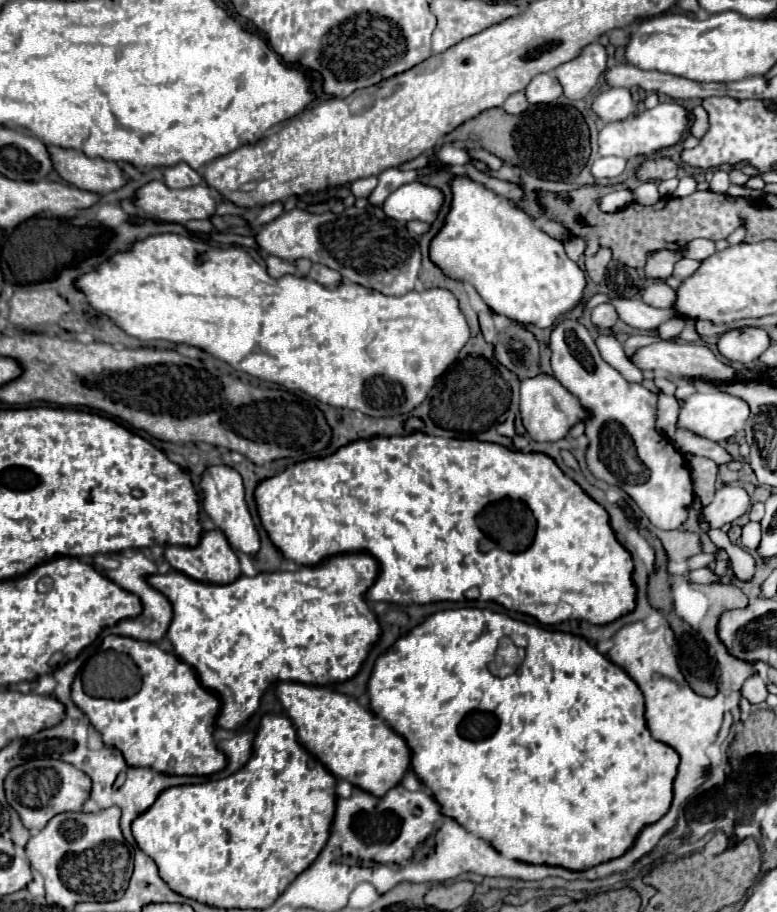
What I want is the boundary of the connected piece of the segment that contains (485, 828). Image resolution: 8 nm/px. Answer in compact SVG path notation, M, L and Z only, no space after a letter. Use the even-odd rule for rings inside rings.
M461 607L461 609L447 609L437 611L415 625L409 633L399 637L383 655L375 659L367 691L369 691L369 705L379 719L383 719L393 731L397 731L411 751L411 767L419 781L431 789L433 799L437 799L443 815L453 817L459 825L467 831L479 835L487 841L495 851L499 851L507 859L517 859L525 863L541 863L541 865L557 865L571 871L585 871L599 863L611 861L621 857L631 845L635 843L637 835L647 823L659 821L671 805L673 799L673 779L677 775L679 755L669 745L651 737L645 717L643 717L643 694L637 683L615 663L611 663L605 655L593 649L583 637L561 633L561 631L547 631L537 625L525 625L513 621L513 629L521 629L519 633L527 641L525 645L525 659L515 675L509 677L495 677L489 671L489 663L495 657L497 639L501 639L507 631L507 615L477 609L477 607Z

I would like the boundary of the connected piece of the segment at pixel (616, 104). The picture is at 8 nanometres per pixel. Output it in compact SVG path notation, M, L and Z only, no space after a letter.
M611 87L611 89L599 93L593 99L591 109L599 115L601 121L611 123L611 121L627 119L633 113L633 109L635 109L635 101L633 101L629 89Z

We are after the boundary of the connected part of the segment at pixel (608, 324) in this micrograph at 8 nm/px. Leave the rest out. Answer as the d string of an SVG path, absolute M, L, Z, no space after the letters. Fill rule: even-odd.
M597 305L593 311L591 311L591 321L595 327L601 327L601 329L611 329L615 323L617 323L619 315L615 311L613 305Z

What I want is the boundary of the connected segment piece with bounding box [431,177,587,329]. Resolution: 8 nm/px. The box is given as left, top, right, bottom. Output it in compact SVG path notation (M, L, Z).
M455 177L451 185L451 213L447 215L443 229L431 241L431 261L439 265L445 275L471 283L481 295L481 299L495 313L505 315L523 325L535 325L541 329L553 327L557 321L561 321L563 315L567 315L581 303L583 289L587 285L585 273L575 261L565 255L561 241L551 239L535 225L531 217L527 217L509 199L493 193L485 185L475 183L469 177Z

